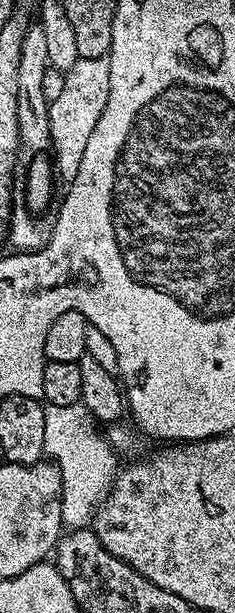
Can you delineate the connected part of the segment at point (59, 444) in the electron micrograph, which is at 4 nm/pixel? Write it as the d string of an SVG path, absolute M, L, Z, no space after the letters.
M79 402L75 405L48 405L43 421L43 445L45 455L57 466L61 474L61 522L66 528L89 527L101 502L109 495L119 470L119 456L109 444L93 414Z

